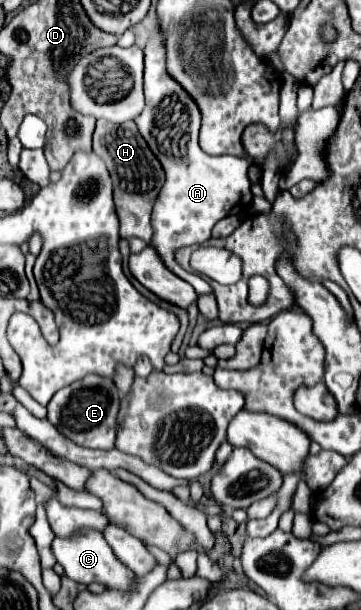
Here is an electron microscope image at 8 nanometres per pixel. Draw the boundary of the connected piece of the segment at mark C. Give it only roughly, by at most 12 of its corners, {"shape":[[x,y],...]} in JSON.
{"shape":[[99,530],[55,538],[65,574],[127,590],[135,574]]}

